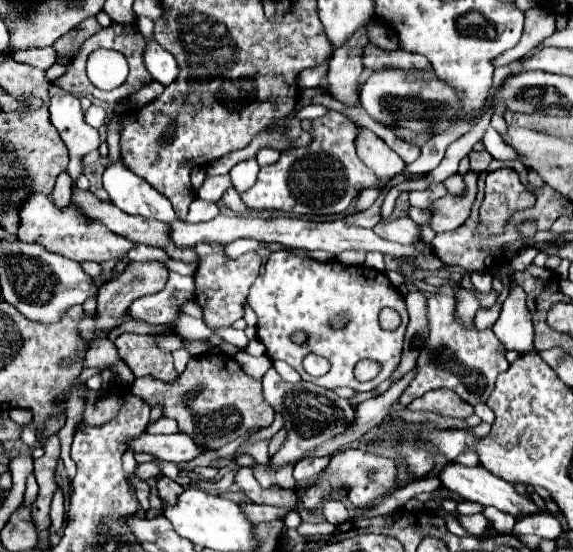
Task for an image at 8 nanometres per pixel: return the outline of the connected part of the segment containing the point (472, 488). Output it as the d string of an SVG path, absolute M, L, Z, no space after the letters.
M449 463L449 465L445 465L443 471L441 471L441 483L443 483L447 489L451 489L451 491L463 495L463 497L469 499L469 501L481 503L483 507L489 507L489 505L491 505L491 507L497 507L497 509L501 509L501 511L505 511L505 513L509 513L509 515L513 515L513 517L517 517L517 519L521 519L521 517L525 517L525 515L543 513L543 509L541 509L539 505L535 505L527 495L521 495L513 485L509 485L509 483L503 481L501 477L489 473L489 471L487 471L485 467L481 467L481 465L477 465L477 467L463 467L463 465Z

